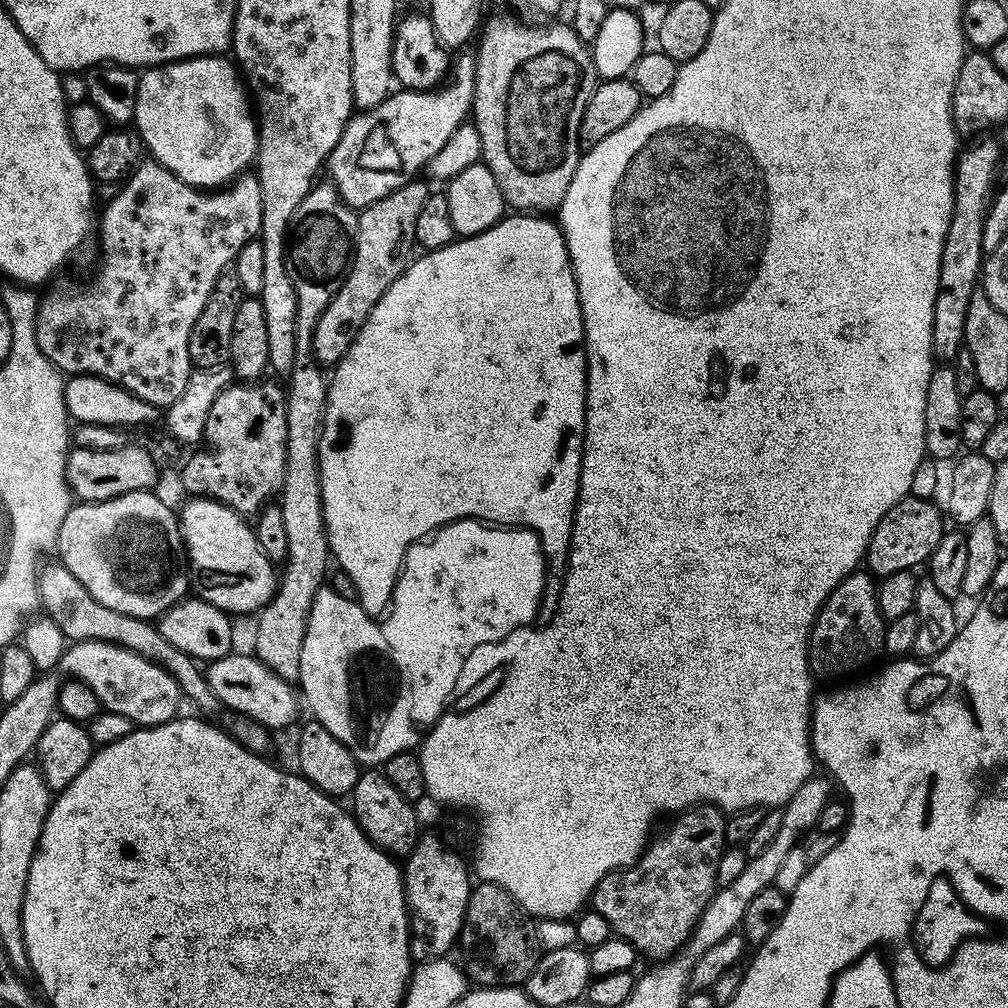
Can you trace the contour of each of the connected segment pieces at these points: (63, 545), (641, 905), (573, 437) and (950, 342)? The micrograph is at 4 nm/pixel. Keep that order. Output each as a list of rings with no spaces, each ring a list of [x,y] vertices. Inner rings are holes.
[[[150,490],[134,491],[101,503],[75,503],[62,520],[58,530],[55,551],[59,561],[66,566],[74,578],[86,586],[86,590],[97,598],[102,606],[131,617],[144,620],[157,619],[187,597],[189,575],[185,572],[186,553],[181,538],[179,517]]]
[[[693,806],[677,815],[661,840],[653,839],[629,868],[606,874],[592,892],[591,911],[610,922],[619,939],[630,942],[641,957],[663,962],[692,937],[702,910],[718,887],[716,867],[726,847],[726,816],[721,809]]]
[[[508,214],[499,220],[490,230],[486,230],[477,236],[457,238],[444,248],[433,252],[425,251],[421,260],[413,259],[405,268],[401,276],[382,294],[378,306],[366,318],[362,330],[354,338],[350,350],[340,363],[335,365],[333,376],[328,380],[328,401],[324,407],[324,425],[320,435],[320,485],[322,486],[322,506],[324,507],[324,525],[328,531],[328,547],[331,555],[338,563],[339,571],[344,572],[354,582],[356,600],[360,609],[373,618],[380,618],[384,611],[389,611],[392,596],[396,593],[396,579],[400,576],[400,570],[404,567],[404,556],[411,544],[431,537],[437,528],[445,524],[452,524],[455,520],[479,520],[481,522],[499,522],[504,526],[519,526],[528,528],[540,539],[540,548],[544,551],[546,561],[546,579],[544,581],[544,595],[540,597],[540,608],[536,612],[536,620],[541,625],[552,621],[558,610],[560,591],[564,585],[564,574],[568,562],[568,551],[572,545],[572,517],[576,514],[576,500],[580,496],[580,467],[584,457],[584,403],[588,397],[588,357],[584,355],[584,315],[580,309],[580,295],[576,285],[576,275],[572,273],[572,259],[568,257],[568,247],[564,241],[564,234],[555,219],[545,218],[540,214]]]
[[[976,138],[968,149],[956,157],[952,185],[954,206],[950,226],[946,230],[946,242],[942,242],[942,262],[938,270],[938,294],[934,298],[934,322],[932,323],[932,354],[937,361],[955,361],[956,353],[964,347],[966,309],[970,298],[978,290],[986,253],[982,246],[982,226],[997,187],[1002,149],[992,138]]]

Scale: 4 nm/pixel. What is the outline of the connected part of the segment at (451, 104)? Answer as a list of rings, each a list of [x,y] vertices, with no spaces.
[[[468,55],[451,65],[450,75],[439,90],[396,90],[376,108],[353,114],[342,130],[342,138],[338,138],[338,146],[334,146],[329,154],[326,165],[326,172],[332,175],[329,176],[330,183],[338,190],[338,194],[353,210],[363,210],[386,198],[386,194],[394,194],[394,190],[417,179],[422,170],[427,169],[430,158],[442,150],[450,134],[454,134],[454,130],[458,130],[458,126],[469,119],[475,85],[476,61]]]

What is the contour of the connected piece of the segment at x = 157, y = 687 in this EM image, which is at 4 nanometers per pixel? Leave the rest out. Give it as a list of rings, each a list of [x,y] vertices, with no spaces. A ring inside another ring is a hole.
[[[77,640],[65,647],[58,659],[65,677],[81,680],[98,694],[101,705],[108,712],[126,714],[136,726],[165,724],[177,715],[176,707],[182,704],[180,687],[172,675],[154,662],[134,654],[117,644],[101,640]]]

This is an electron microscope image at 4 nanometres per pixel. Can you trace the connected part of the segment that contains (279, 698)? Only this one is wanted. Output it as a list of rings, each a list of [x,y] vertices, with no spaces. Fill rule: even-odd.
[[[233,654],[213,660],[207,665],[206,679],[210,690],[218,694],[218,702],[222,702],[229,712],[254,718],[254,722],[262,722],[262,726],[270,730],[288,728],[292,723],[293,725],[297,723],[297,689],[289,681],[282,679],[277,672],[270,670],[263,662],[257,660],[255,655]]]

